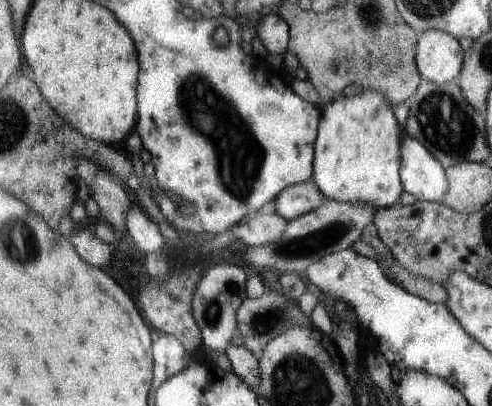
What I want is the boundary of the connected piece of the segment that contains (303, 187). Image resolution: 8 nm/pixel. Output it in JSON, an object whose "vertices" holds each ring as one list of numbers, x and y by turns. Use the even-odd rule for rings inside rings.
{"vertices":[[314,180,285,188,276,198,272,209,287,221,315,211,326,197]]}

